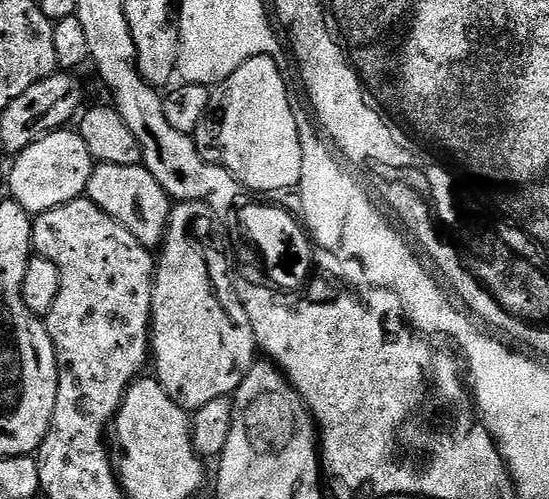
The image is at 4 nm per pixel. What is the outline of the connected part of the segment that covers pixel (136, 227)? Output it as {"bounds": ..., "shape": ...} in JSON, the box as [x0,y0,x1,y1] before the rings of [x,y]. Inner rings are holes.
{"bounds":[86,163,170,249],"shape":[[[96,163],[90,173],[86,192],[98,209],[102,209],[111,219],[118,221],[138,241],[149,249],[156,249],[164,242],[164,231],[168,228],[170,200],[168,194],[154,181],[154,177],[142,165],[110,165]]]}

